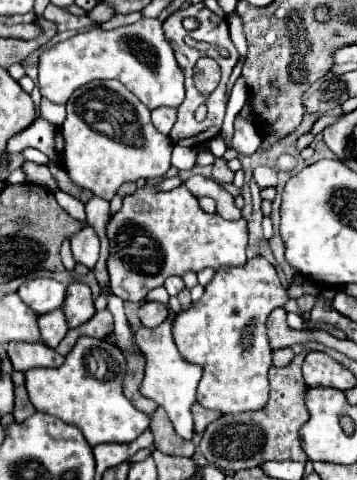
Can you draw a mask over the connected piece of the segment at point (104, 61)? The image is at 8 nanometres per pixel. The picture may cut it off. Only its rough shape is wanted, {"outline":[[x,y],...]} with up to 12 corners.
{"outline":[[158,19],[46,49],[42,97],[118,79],[150,111],[184,101]]}

